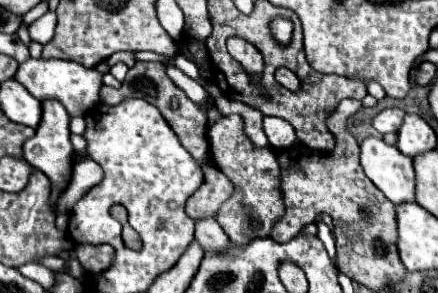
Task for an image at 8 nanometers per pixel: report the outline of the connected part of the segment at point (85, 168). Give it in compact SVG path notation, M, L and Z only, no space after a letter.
M72 135L72 145L78 155L78 161L74 163L74 173L68 189L60 195L60 203L56 205L56 213L66 213L70 207L82 199L92 187L96 187L102 179L102 167L86 153L86 139L82 135Z

